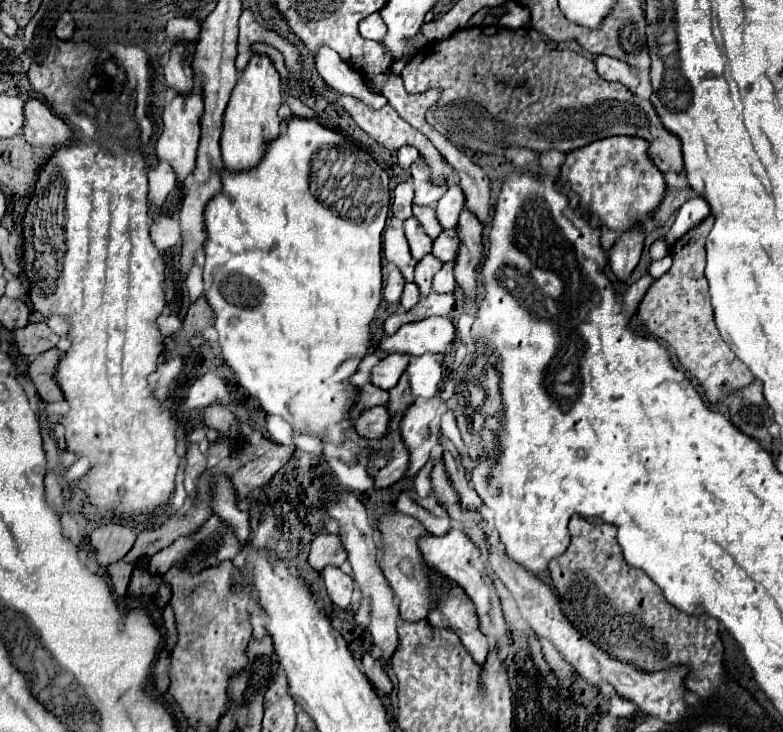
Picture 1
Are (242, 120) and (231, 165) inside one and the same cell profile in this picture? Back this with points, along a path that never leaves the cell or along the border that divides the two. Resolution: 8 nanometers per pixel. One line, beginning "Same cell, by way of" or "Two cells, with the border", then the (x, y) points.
Same cell, by way of (236, 143)

